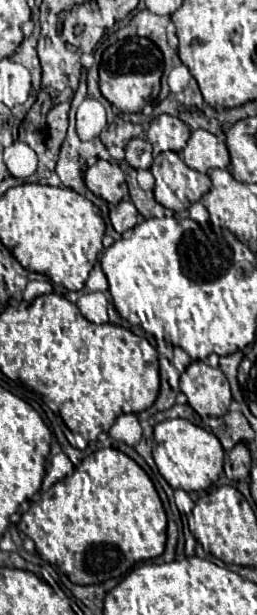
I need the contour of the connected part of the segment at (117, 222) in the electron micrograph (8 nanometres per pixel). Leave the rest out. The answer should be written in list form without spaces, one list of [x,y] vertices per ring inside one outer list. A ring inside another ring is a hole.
[[[123,199],[117,205],[109,205],[109,209],[107,204],[107,211],[109,213],[103,219],[111,219],[111,225],[115,227],[117,233],[125,233],[125,231],[129,231],[129,229],[133,229],[137,225],[139,211],[135,209],[135,205],[129,199]]]

